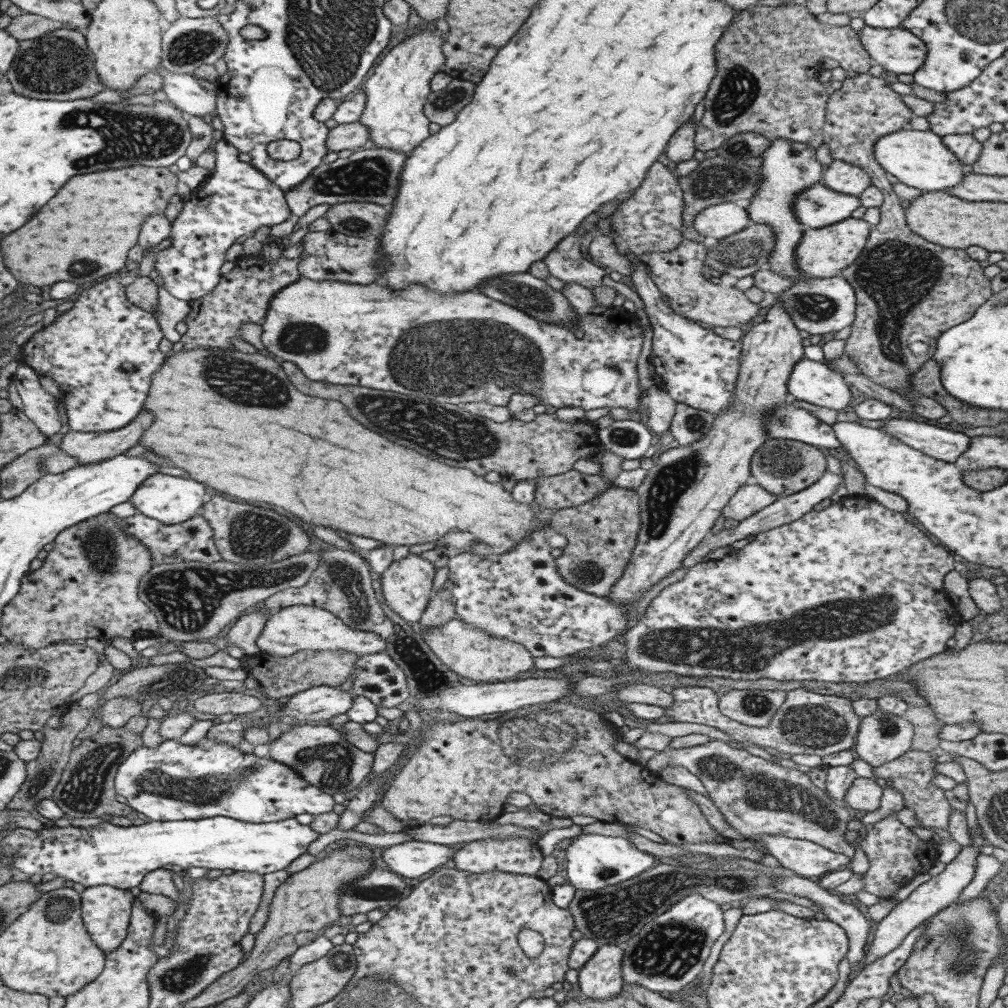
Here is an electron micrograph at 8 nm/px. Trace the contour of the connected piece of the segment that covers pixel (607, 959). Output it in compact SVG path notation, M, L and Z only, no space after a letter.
M599 945L591 959L577 971L577 984L581 996L605 1000L622 994L621 959L623 951L620 945Z

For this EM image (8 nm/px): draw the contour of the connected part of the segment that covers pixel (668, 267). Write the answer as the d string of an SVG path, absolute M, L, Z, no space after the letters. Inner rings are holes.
M682 238L675 249L661 253L645 253L639 261L645 265L651 282L657 287L660 294L665 294L671 302L669 308L678 315L695 323L702 322L709 327L740 327L759 316L759 306L746 292L737 290L734 286L717 288L704 279L703 261L707 248L701 243ZM713 302L715 304L709 304Z

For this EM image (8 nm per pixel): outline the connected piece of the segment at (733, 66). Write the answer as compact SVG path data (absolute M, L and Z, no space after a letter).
M805 5L752 6L739 11L728 24L726 31L720 34L714 48L715 76L708 82L703 99L703 115L696 123L694 148L715 150L736 132L756 132L765 138L789 139L805 143L811 147L822 142L822 126L826 102L830 91L817 81L821 70L819 58L827 56L838 61L844 71L867 73L872 60L859 42L857 33L849 26L823 25L817 23Z

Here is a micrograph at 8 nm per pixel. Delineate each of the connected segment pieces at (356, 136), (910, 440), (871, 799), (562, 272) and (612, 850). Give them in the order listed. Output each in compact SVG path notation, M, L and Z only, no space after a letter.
M352 122L342 125L336 125L328 129L325 146L328 152L339 150L354 150L360 147L369 138L366 126L360 122Z
M889 416L880 428L903 444L943 462L954 462L969 444L964 433L953 432L928 423Z
M856 777L844 792L843 805L859 815L871 813L879 807L882 788L875 779Z
M573 232L561 239L549 254L541 261L549 270L549 274L564 283L580 284L593 289L601 285L601 278L608 271L599 268L591 258L585 259L579 249L579 241L583 239Z
M589 833L572 838L565 848L565 860L565 876L569 885L575 889L593 891L637 876L653 864L651 855L638 850L625 838Z

